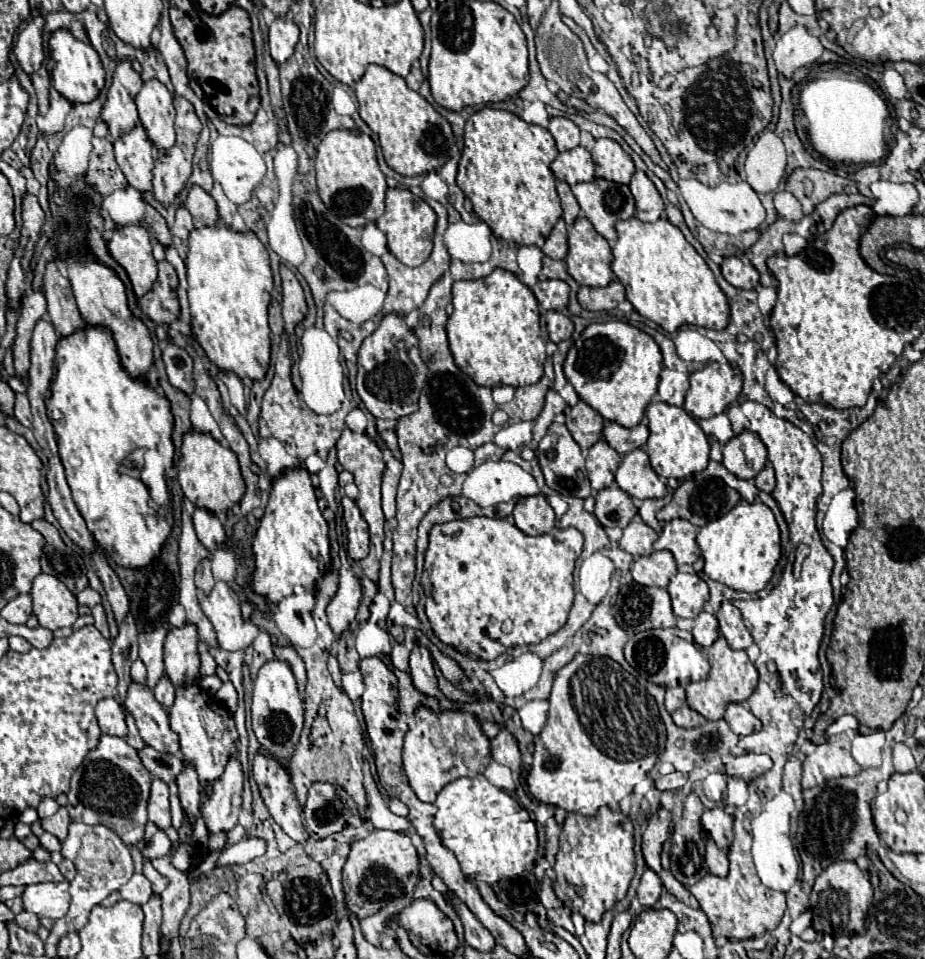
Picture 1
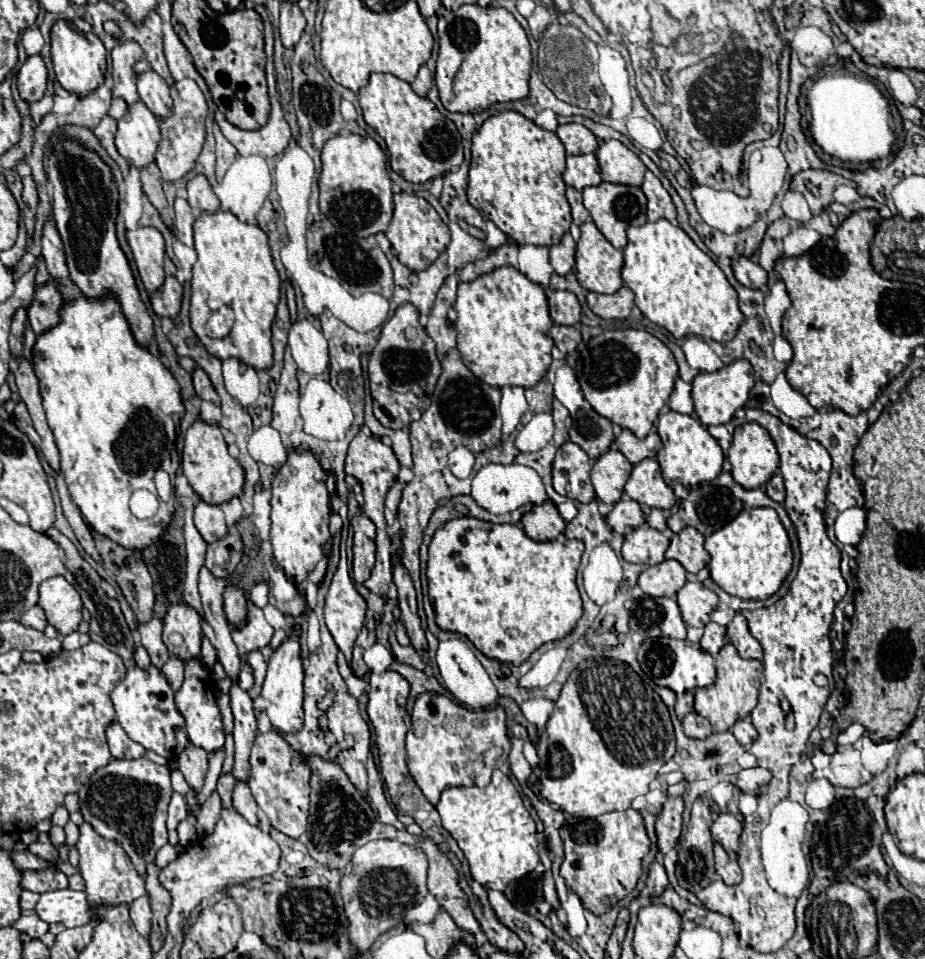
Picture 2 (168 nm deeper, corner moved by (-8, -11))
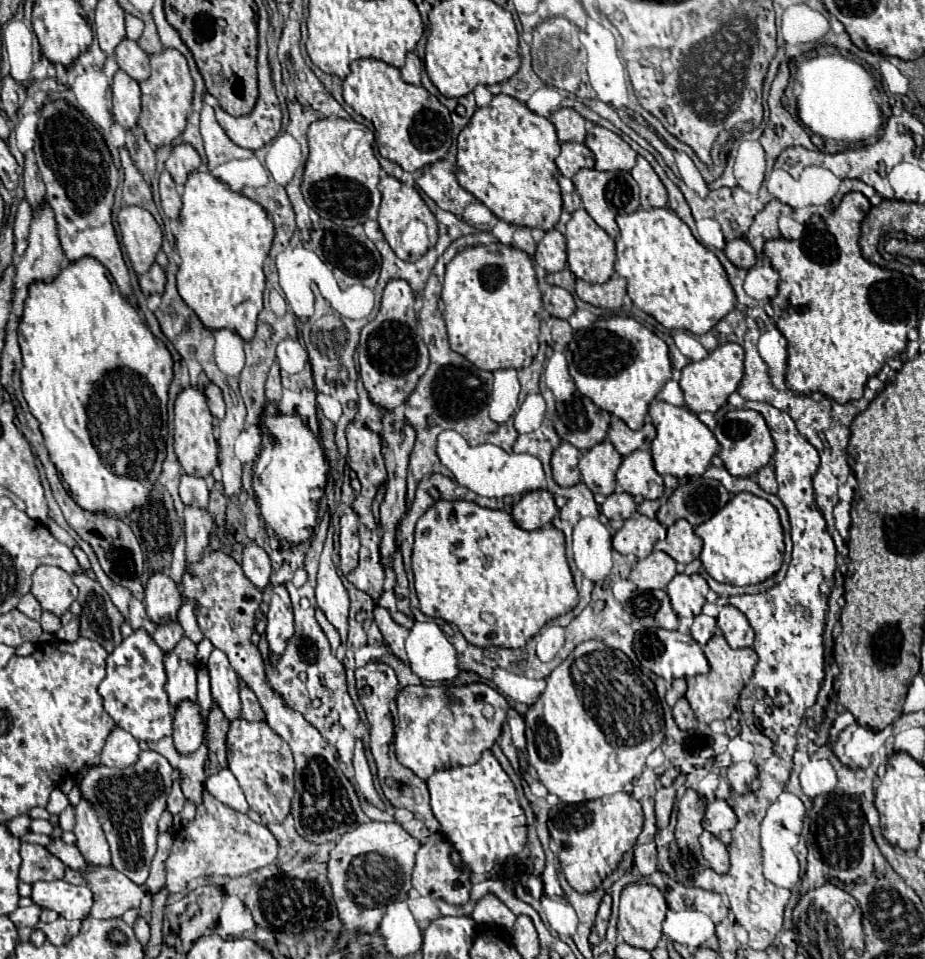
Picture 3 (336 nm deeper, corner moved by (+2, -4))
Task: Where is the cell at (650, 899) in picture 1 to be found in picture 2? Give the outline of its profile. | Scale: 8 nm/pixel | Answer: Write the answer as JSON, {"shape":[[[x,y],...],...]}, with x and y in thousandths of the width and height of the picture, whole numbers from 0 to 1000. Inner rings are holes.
{"shape":[[[709,895],[709,897],[703,901],[698,924],[701,924],[701,930],[703,930],[705,936],[714,934],[714,932],[718,930],[718,926],[722,924],[722,913],[720,913],[720,907],[718,907],[718,901],[714,899],[714,895]]]}

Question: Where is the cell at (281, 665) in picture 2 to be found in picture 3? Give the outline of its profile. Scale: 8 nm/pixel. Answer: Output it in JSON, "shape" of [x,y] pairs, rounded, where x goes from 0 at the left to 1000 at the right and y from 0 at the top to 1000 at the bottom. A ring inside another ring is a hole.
{"shape":[[[290,610],[294,629],[290,637],[290,654],[288,654],[288,666],[294,683],[294,691],[303,687],[303,683],[309,677],[311,666],[318,662],[318,641],[316,641],[316,629],[311,623],[311,616],[307,610]]]}

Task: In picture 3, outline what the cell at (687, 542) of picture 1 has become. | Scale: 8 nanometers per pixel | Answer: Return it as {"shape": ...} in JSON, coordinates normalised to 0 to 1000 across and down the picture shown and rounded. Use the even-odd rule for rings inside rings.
{"shape":[[[731,543],[726,550],[722,550],[722,558],[718,564],[711,564],[707,568],[709,572],[722,577],[729,585],[744,589],[750,585],[759,575],[759,562],[752,560],[750,550],[744,543]]]}

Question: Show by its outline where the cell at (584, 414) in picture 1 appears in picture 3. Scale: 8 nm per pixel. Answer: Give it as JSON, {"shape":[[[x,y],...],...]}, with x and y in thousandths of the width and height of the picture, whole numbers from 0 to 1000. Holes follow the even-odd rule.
{"shape":[[[621,408],[621,414],[612,422],[603,422],[601,429],[601,452],[605,458],[618,462],[627,470],[640,468],[655,456],[659,445],[659,431],[646,426],[625,408]]]}

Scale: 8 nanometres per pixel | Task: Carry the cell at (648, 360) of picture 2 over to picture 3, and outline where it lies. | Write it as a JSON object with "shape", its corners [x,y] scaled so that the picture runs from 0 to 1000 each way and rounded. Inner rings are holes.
{"shape":[[[657,331],[623,347],[623,368],[616,376],[616,391],[625,408],[644,424],[672,437],[681,447],[692,447],[701,422],[726,393],[722,360],[683,331]]]}

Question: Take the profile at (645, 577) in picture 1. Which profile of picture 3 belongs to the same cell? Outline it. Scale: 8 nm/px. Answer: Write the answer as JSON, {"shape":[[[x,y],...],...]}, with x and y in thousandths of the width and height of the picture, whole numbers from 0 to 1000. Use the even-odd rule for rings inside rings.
{"shape":[[[705,575],[698,583],[692,583],[685,589],[679,604],[692,615],[706,616],[720,614],[720,610],[726,606],[729,600],[731,585],[716,575]]]}

